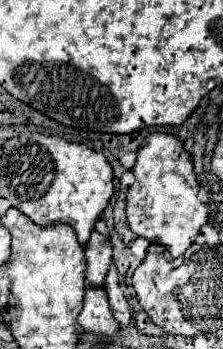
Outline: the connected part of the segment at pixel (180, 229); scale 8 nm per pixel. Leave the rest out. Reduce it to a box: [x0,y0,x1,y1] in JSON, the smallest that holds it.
[127,132,207,256]

